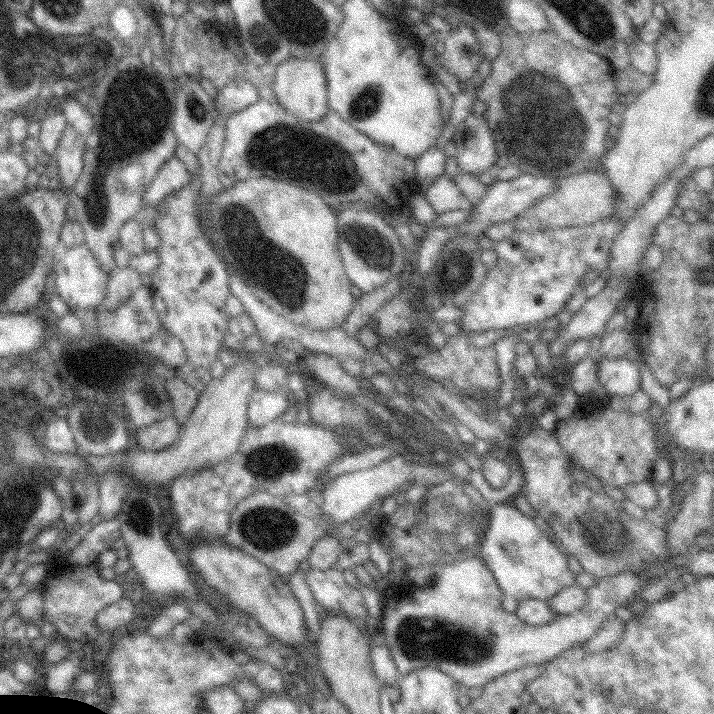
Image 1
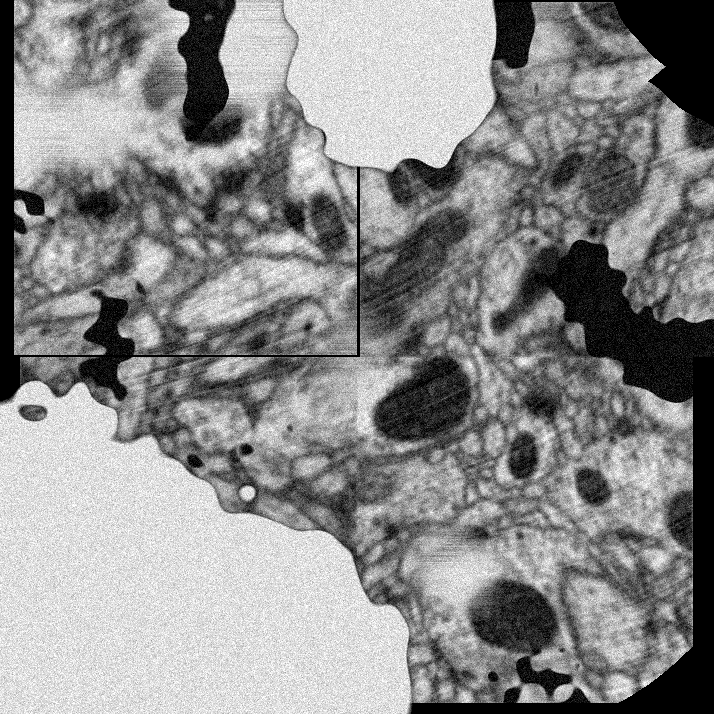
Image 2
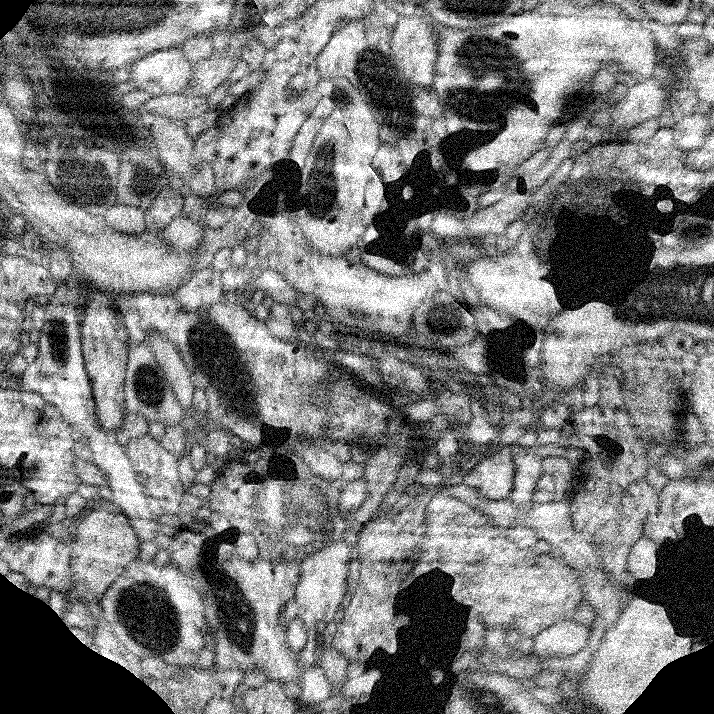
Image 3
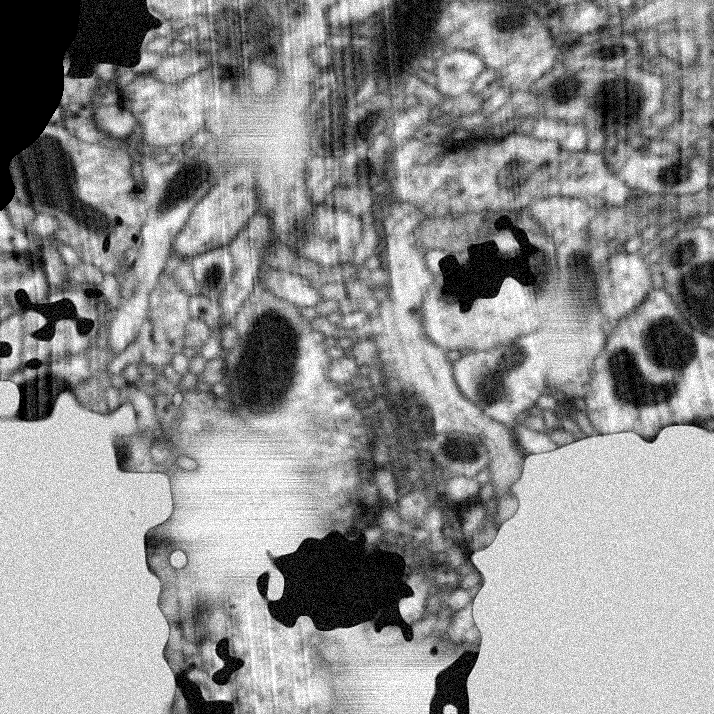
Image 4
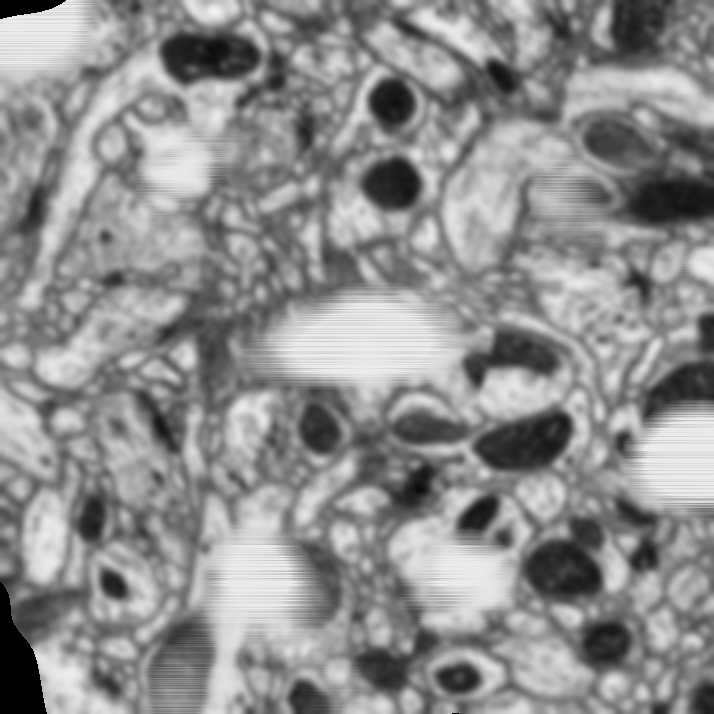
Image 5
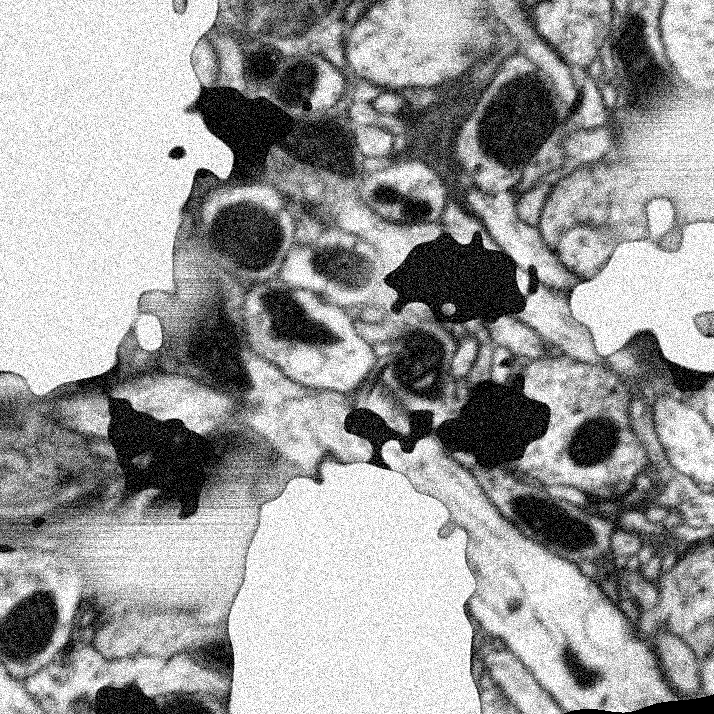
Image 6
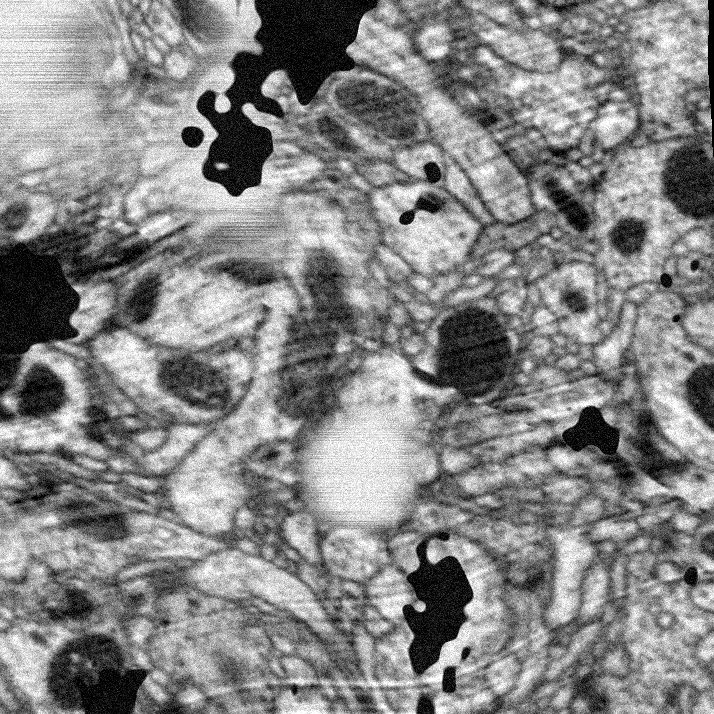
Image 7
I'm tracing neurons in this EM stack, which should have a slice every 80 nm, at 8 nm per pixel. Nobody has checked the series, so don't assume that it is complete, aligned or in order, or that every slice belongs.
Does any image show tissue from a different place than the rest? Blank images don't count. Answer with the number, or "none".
6

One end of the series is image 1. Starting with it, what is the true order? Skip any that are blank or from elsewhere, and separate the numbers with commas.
1, 5, 3, 4, 7, 2

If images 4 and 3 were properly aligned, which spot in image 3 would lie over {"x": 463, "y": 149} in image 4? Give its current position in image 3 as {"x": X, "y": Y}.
{"x": 239, "y": 108}

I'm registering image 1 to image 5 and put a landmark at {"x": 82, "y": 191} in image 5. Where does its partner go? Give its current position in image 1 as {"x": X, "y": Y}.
{"x": 620, "y": 583}

